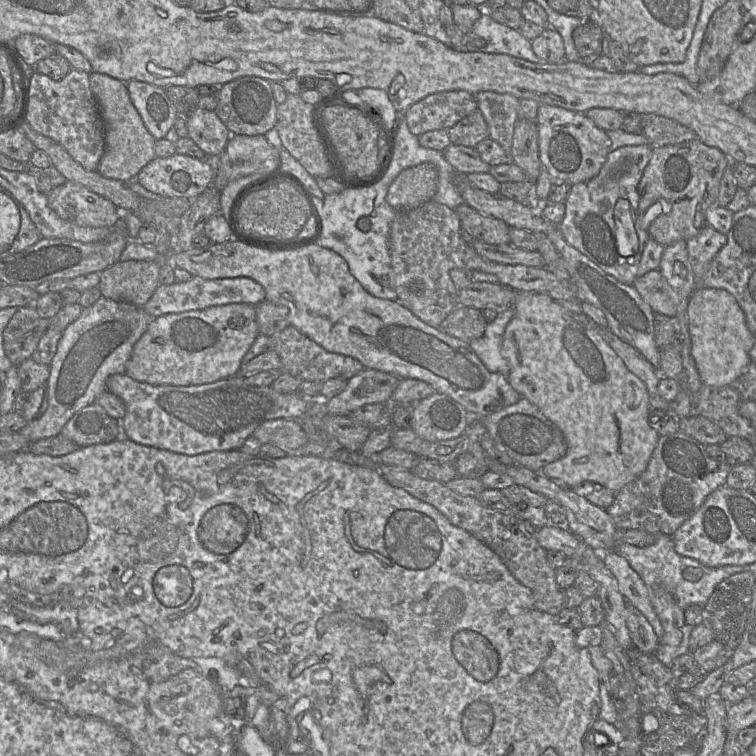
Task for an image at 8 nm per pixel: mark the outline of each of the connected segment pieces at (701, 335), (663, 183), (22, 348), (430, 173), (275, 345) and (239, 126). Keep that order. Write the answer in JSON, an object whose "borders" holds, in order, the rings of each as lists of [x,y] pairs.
{"borders":[[[[695,289],[688,303],[688,329],[691,336],[691,355],[704,385],[730,385],[745,373],[751,363],[750,350],[755,335],[748,329],[743,310],[735,297],[724,289]]],[[[694,139],[679,144],[652,146],[651,158],[638,184],[638,222],[647,209],[665,199],[671,204],[669,213],[654,219],[648,228],[649,237],[664,247],[696,236],[706,225],[704,213],[713,204],[718,204],[719,186],[731,159],[721,150]]],[[[34,304],[18,308],[3,331],[4,351],[13,365],[31,357],[50,324]]],[[[432,163],[406,168],[390,184],[386,202],[397,212],[417,208],[433,200],[438,179],[438,171]]],[[[288,326],[269,338],[268,348],[276,351],[282,362],[281,370],[302,381],[325,382],[339,377],[349,380],[360,373],[365,367],[354,357],[333,353],[325,350],[294,326]]],[[[243,76],[221,86],[215,112],[232,135],[265,135],[275,127],[277,107],[269,80]]]]}

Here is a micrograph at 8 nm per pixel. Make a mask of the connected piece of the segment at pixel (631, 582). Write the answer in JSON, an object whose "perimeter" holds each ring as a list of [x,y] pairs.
{"perimeter":[[[608,551],[600,554],[605,566],[617,579],[620,591],[627,602],[636,607],[652,625],[659,643],[663,635],[663,627],[651,604],[644,581],[631,567],[627,559],[619,553]]]}

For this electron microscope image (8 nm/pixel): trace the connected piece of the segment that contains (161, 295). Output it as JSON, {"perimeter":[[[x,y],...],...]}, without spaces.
{"perimeter":[[[193,276],[185,282],[176,281],[170,285],[160,284],[142,307],[152,318],[156,318],[168,313],[201,310],[230,303],[247,303],[255,306],[265,298],[266,291],[264,287],[249,277],[204,279]]]}

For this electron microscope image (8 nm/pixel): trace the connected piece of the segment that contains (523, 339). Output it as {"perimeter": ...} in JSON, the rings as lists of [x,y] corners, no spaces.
{"perimeter":[[[517,291],[515,303],[512,308],[514,310],[514,316],[505,328],[501,347],[501,354],[510,366],[508,381],[521,397],[526,398],[537,406],[548,419],[559,427],[568,445],[566,455],[544,466],[540,473],[562,486],[567,486],[569,489],[580,483],[589,481],[602,485],[614,493],[618,492],[646,470],[659,439],[657,431],[649,425],[650,404],[646,385],[625,366],[623,360],[597,331],[598,325],[584,312],[581,314],[573,313],[546,294],[528,291]]]}

